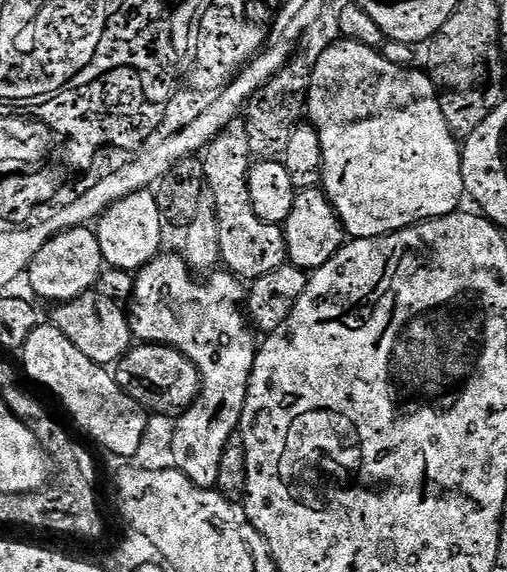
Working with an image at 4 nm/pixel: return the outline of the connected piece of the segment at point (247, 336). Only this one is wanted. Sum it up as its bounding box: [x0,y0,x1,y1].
[128,252,259,488]

